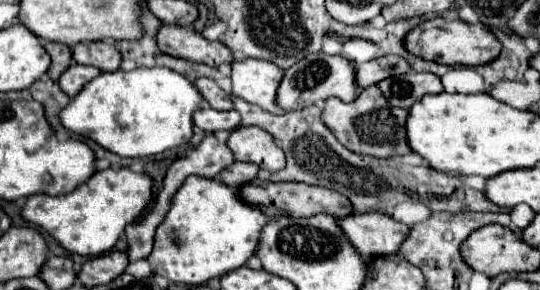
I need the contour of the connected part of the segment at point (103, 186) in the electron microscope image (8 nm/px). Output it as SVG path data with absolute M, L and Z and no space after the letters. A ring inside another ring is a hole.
M120 167L96 171L88 183L60 197L28 197L22 207L22 217L38 227L44 227L66 251L96 257L110 251L124 235L126 225L136 223L146 213L150 203L152 177L148 173L134 173L128 167Z

